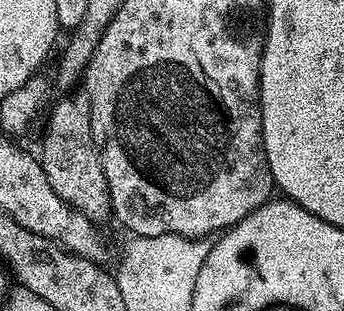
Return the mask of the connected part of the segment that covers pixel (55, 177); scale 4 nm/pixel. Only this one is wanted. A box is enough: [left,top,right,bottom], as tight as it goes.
[39,90,110,222]

